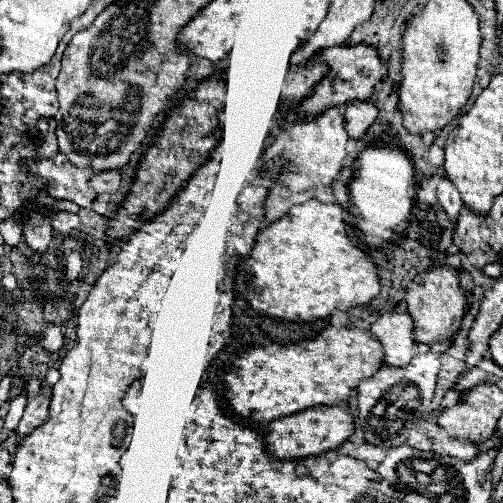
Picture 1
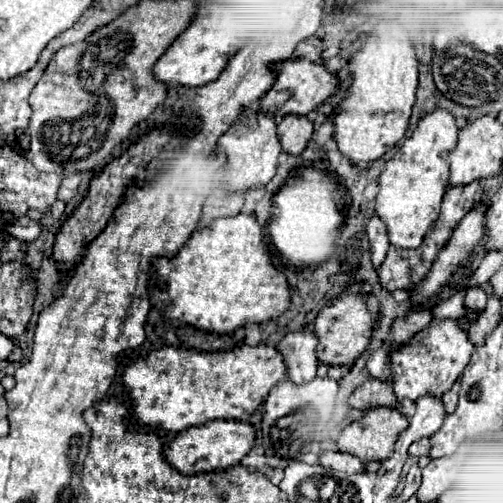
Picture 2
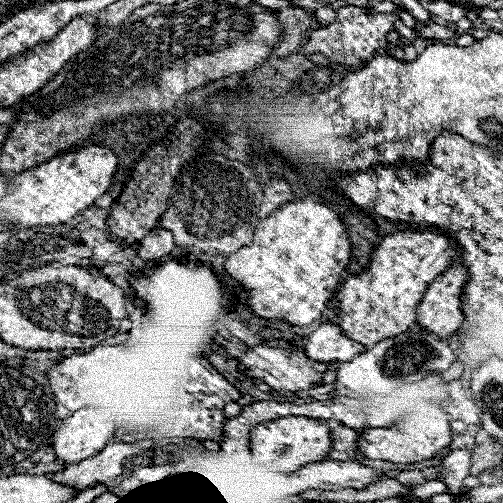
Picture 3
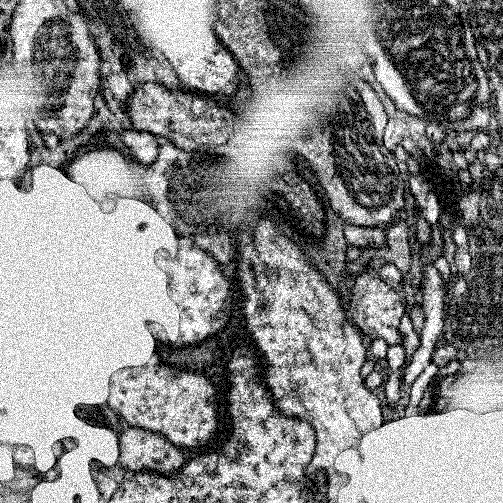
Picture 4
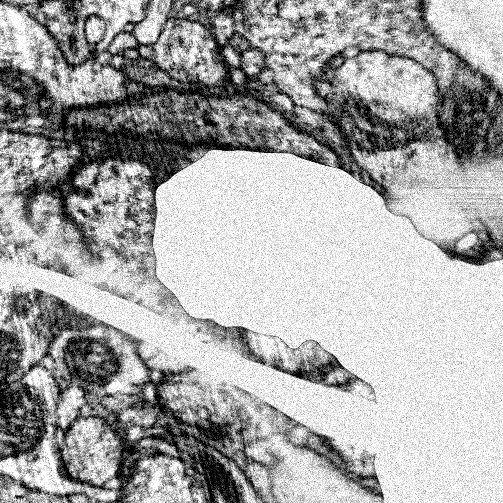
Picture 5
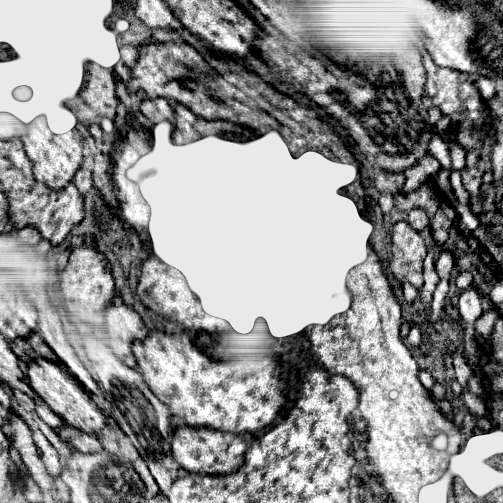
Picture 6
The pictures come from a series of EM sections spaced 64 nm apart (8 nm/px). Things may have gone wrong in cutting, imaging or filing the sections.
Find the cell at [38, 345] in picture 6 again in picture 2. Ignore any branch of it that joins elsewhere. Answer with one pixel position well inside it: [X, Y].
[374, 394]

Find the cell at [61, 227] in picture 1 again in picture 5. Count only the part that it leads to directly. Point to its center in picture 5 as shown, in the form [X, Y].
[251, 64]

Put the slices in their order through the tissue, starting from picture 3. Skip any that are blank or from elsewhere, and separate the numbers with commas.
3, 4, 6, 1, 2, 5

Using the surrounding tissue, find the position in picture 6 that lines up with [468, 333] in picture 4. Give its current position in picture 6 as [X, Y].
[489, 268]

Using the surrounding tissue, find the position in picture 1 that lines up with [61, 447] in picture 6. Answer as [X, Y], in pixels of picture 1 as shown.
[493, 464]

